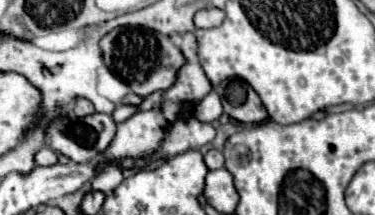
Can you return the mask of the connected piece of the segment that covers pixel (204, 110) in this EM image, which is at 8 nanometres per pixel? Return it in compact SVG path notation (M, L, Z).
M211 90L201 102L197 102L195 110L193 110L193 116L199 122L213 122L221 114L223 114L223 110L221 110L221 98L219 98L219 94L215 90Z

